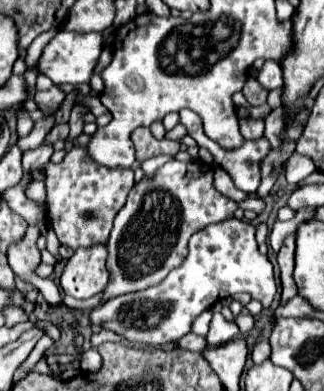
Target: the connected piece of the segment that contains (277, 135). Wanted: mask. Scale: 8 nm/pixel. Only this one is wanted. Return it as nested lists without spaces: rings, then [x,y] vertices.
[[[281,106],[273,108],[265,116],[265,138],[269,138],[271,148],[279,148],[283,144],[283,130],[285,130],[285,112]]]

